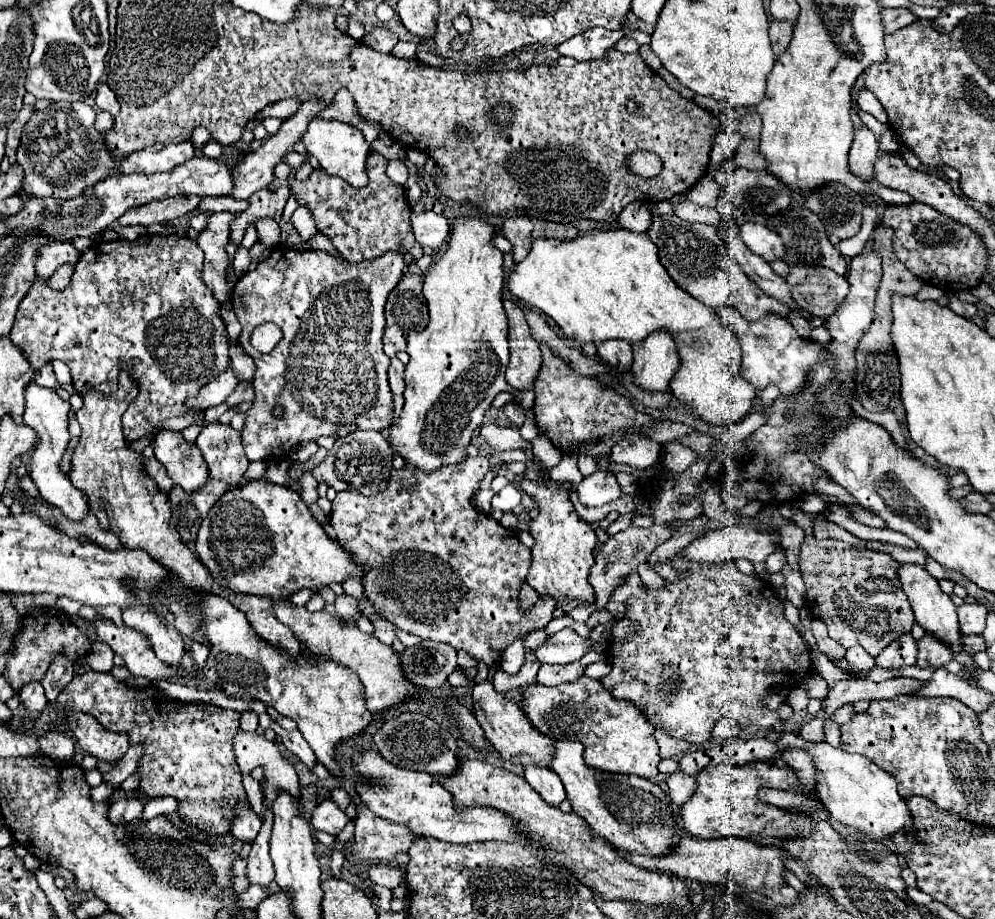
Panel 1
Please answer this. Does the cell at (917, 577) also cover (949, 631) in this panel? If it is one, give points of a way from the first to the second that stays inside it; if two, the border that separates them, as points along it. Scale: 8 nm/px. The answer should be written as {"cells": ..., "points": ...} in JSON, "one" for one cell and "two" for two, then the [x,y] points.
{"cells":"one","points":[[922,582],[939,626]]}

